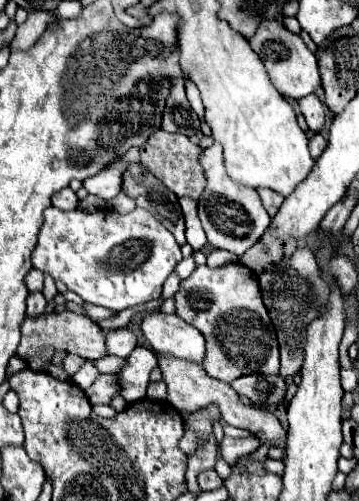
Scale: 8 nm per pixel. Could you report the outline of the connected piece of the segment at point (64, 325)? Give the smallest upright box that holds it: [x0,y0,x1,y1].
[16,311,106,359]

